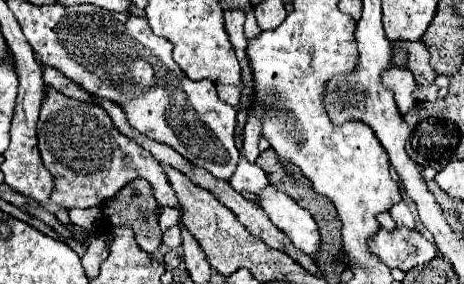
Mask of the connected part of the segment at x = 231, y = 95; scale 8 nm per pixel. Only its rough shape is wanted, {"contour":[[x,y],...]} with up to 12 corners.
{"contour":[[217,86],[217,96],[231,106],[239,104],[239,88]]}

